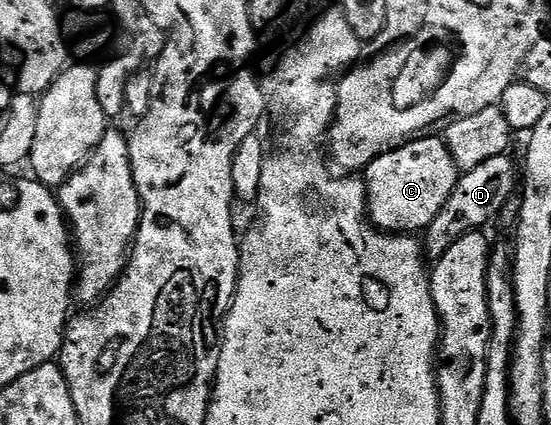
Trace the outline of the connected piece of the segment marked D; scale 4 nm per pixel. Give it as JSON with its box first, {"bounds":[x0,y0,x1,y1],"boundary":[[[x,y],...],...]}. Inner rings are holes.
{"bounds":[425,153,517,261],"boundary":[[[504,153],[497,157],[489,157],[489,161],[484,161],[482,165],[477,165],[477,169],[469,169],[462,172],[459,180],[455,183],[453,193],[449,193],[449,201],[441,209],[437,217],[433,217],[431,224],[425,229],[425,255],[428,260],[437,261],[445,257],[449,245],[461,237],[465,237],[470,231],[477,231],[486,228],[486,223],[491,223],[507,207],[507,202],[511,198],[514,200],[517,195],[517,163],[510,159],[510,154]]]}

